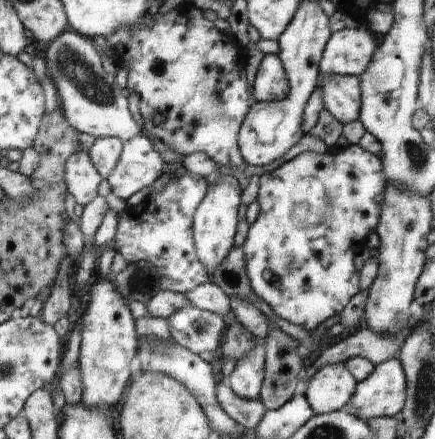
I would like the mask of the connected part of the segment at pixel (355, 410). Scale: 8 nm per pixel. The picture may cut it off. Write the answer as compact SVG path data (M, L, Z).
M396 357L378 364L371 375L359 383L352 398L351 413L367 421L380 416L398 417L406 405L408 377Z

